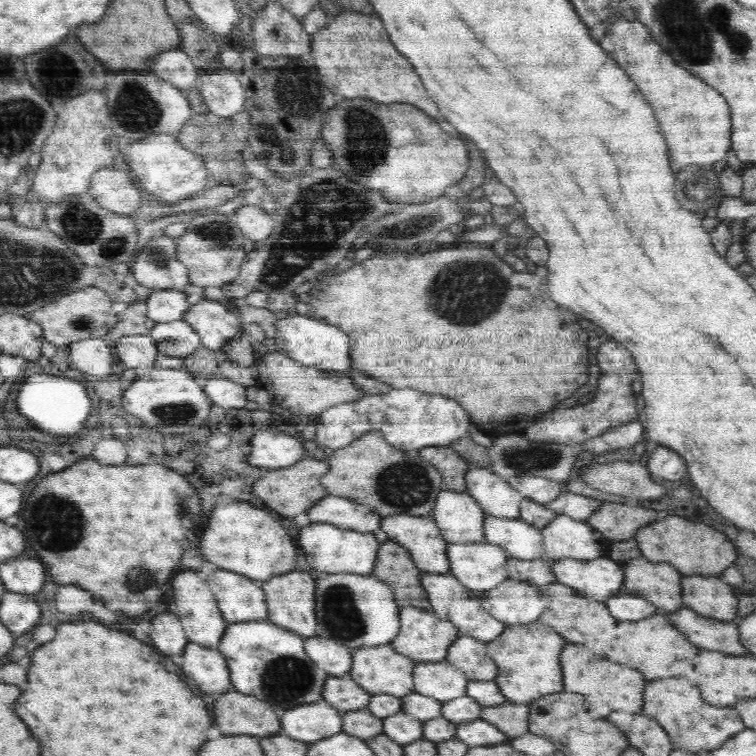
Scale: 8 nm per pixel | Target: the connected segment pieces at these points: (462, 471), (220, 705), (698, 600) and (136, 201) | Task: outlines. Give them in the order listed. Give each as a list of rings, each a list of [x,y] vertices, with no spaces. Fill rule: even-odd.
[[[449,445],[429,446],[419,451],[420,458],[426,460],[444,479],[446,488],[450,491],[465,493],[465,475],[469,471],[469,464],[464,462],[458,453]]]
[[[226,692],[214,702],[214,722],[222,734],[268,736],[280,732],[279,716],[267,702],[238,692]]]
[[[706,575],[683,577],[682,600],[684,607],[717,621],[730,622],[737,613],[738,593],[734,587]]]
[[[102,166],[90,178],[88,190],[102,208],[131,217],[145,203],[146,194],[143,190],[140,194],[140,187],[134,186],[134,182],[130,180],[129,174],[113,169],[112,166]]]

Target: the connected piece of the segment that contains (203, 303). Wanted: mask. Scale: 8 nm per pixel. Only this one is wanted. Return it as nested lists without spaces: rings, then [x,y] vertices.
[[[205,298],[190,306],[182,318],[200,335],[201,346],[217,351],[238,333],[246,330],[246,324],[235,311],[226,307],[224,300]]]

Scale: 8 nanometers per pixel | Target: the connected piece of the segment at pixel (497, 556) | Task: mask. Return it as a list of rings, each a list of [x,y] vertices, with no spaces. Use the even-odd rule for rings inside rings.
[[[486,540],[479,543],[449,543],[447,546],[449,573],[454,575],[470,591],[480,594],[490,591],[509,578],[505,564],[509,560],[506,551]]]

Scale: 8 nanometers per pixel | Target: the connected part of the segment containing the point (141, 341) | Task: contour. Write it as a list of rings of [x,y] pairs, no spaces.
[[[148,335],[122,336],[112,345],[115,358],[125,370],[150,369],[159,355],[155,342]]]

